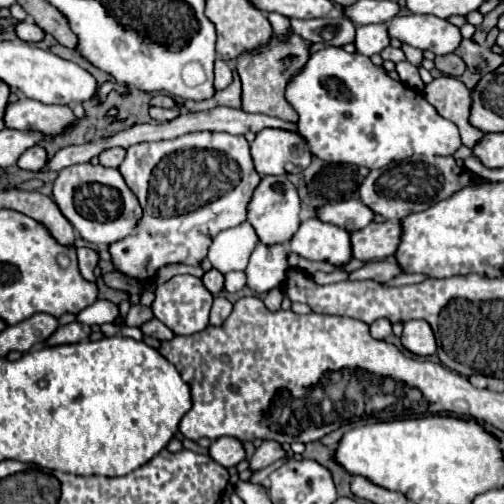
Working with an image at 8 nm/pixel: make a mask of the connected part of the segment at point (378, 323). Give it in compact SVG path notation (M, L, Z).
M379 318L379 320L375 320L373 324L371 324L371 336L373 338L379 338L379 340L383 340L383 338L389 338L391 336L391 322L387 320L387 318Z

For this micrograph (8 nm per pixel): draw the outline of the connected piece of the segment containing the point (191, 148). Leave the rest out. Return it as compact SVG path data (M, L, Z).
M191 132L173 140L135 144L127 148L127 156L119 166L119 172L131 192L135 192L139 206L143 208L143 220L139 220L139 228L131 236L109 244L109 254L117 272L139 282L151 282L157 272L169 264L201 266L207 258L211 240L221 230L239 226L247 220L247 204L251 202L253 190L261 182L261 176L255 172L249 156L249 142L243 136L233 136L227 132Z

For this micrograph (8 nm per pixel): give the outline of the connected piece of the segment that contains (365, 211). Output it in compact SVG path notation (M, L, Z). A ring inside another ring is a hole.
M343 200L323 206L317 216L325 222L345 228L347 232L355 232L365 228L375 218L375 212L371 212L371 208L367 208L361 200Z

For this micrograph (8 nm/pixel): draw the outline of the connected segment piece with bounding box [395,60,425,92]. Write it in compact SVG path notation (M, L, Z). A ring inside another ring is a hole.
M403 60L403 62L399 62L397 66L395 66L395 70L397 70L397 74L399 74L399 78L401 78L401 82L403 84L407 84L409 88L415 88L415 90L423 90L423 80L421 80L421 76L419 76L419 70L413 66L413 64L409 64L407 60Z

